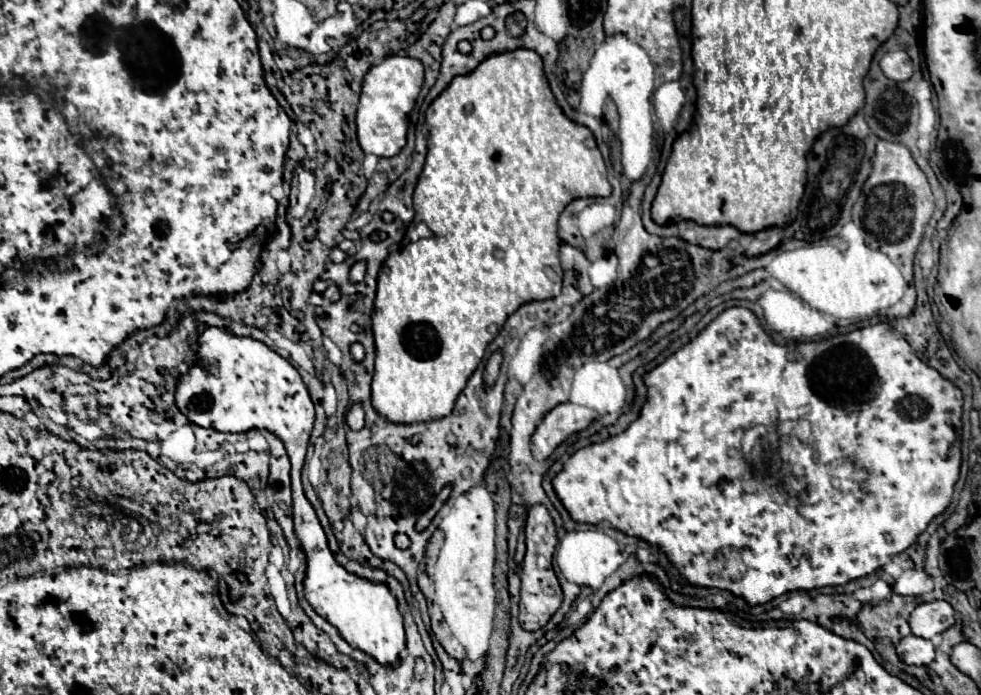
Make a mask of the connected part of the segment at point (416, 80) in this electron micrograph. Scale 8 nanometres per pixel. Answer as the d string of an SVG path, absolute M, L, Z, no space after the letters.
M389 55L367 71L357 109L357 137L363 153L373 153L377 157L393 157L405 147L409 113L413 111L421 85L423 65L413 57Z

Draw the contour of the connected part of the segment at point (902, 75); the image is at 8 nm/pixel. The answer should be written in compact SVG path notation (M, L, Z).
M889 51L881 57L879 61L881 71L885 73L885 77L893 79L893 81L907 81L913 75L913 63L909 59L909 55L905 51Z

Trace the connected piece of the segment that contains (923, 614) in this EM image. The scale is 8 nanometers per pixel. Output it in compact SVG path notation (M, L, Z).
M947 601L919 603L909 617L913 635L923 639L931 639L937 633L943 633L953 623L955 623L955 611Z

